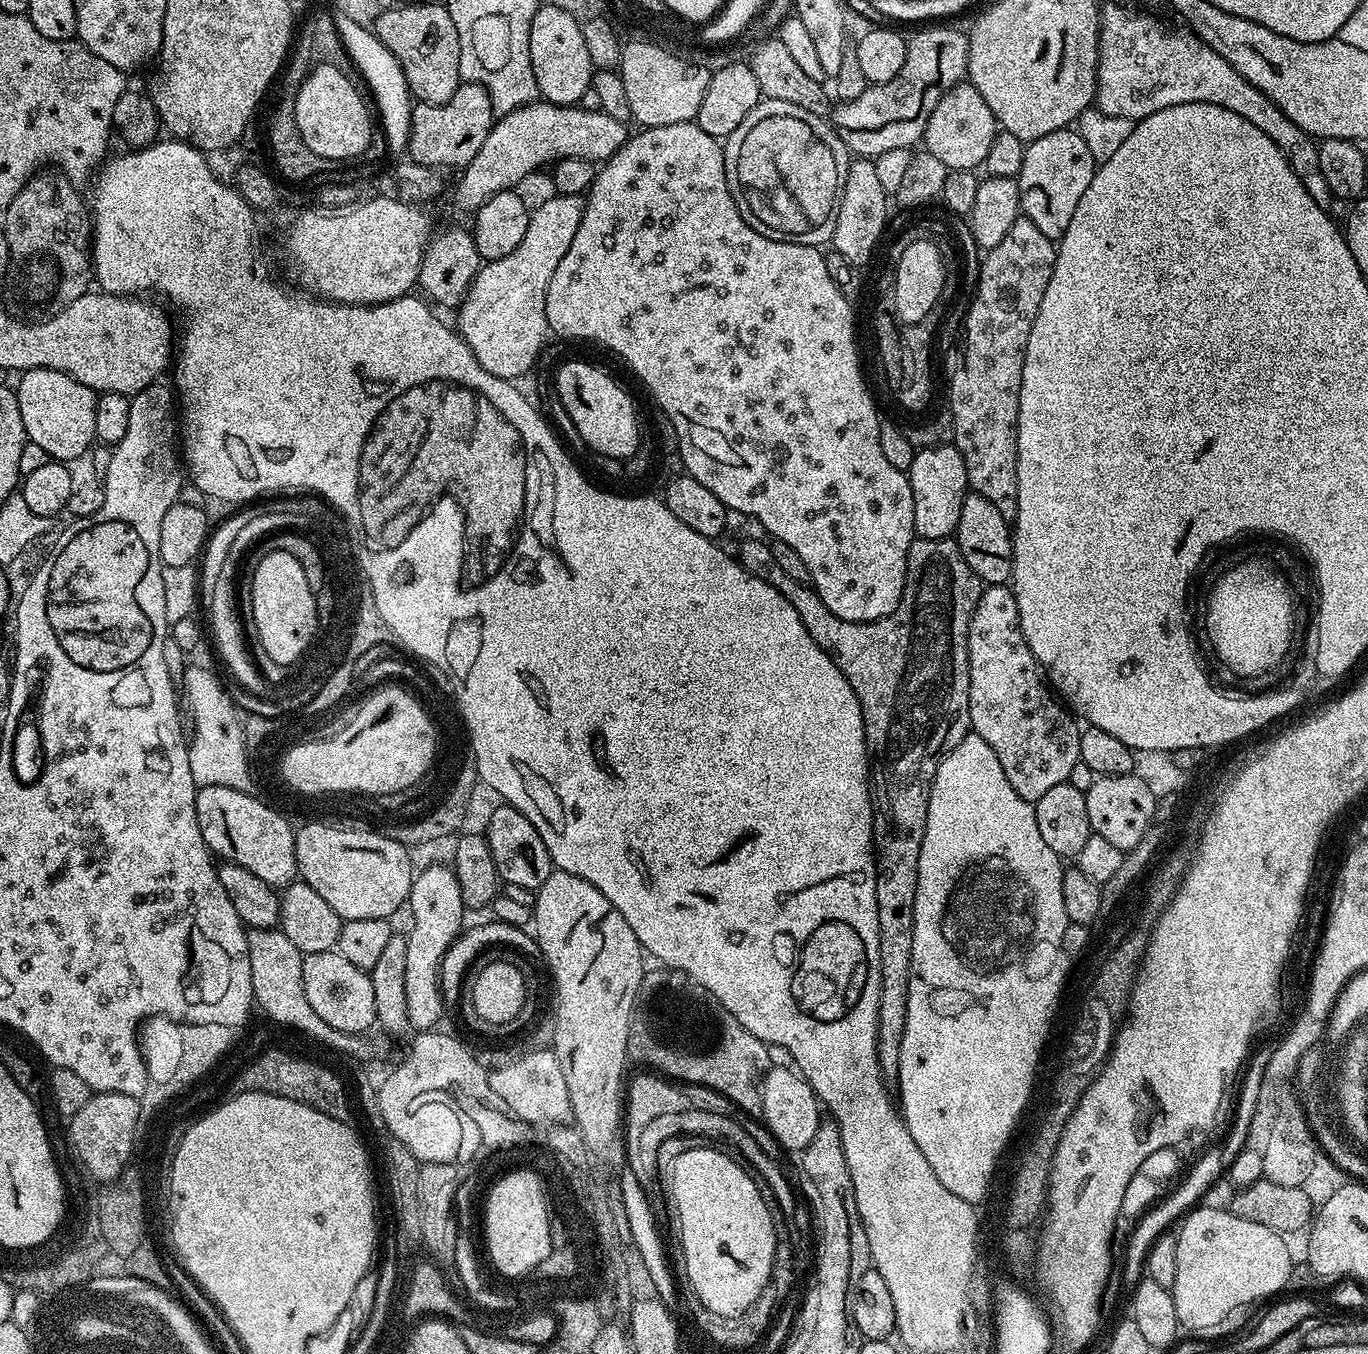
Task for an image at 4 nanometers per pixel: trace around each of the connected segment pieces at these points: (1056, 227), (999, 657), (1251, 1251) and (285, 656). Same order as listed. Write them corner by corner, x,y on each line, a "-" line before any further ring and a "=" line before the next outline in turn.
1067,128
1052,131
1034,141
1029,141
1022,158
1022,170
1018,177
1020,188
1020,211
1023,219
1034,222
1046,238
1059,241
1064,235
1070,218
1074,218
1074,209
1086,186
1094,178
1098,161
1090,154
1086,142
1075,129
=
994,584
981,591
978,606
970,618
968,657
970,658
971,731
980,736
982,742
986,742
990,750
994,750
994,754
998,754
998,762
1002,762
1002,770
1006,770
1006,778
1010,778
1010,786
1018,790
1023,800
1035,802
1052,787
1068,783
1070,770
1074,770
1074,766
1080,763
1082,728
1072,721
1073,713
1050,691
1045,673
1022,634
1022,626
1018,618
1018,602
1011,587
=
1204,1207
1187,1213
1179,1225
1177,1277
1171,1289
1181,1329
1189,1328
1192,1334
1204,1334
1220,1316
1230,1315
1243,1304
1264,1300
1290,1284
1290,1254
1286,1254
1283,1235
1235,1216
1230,1210
=
266,554
251,569
252,617
262,649
276,663
296,661
307,650
306,638
317,631
316,593
310,590
302,566
291,554

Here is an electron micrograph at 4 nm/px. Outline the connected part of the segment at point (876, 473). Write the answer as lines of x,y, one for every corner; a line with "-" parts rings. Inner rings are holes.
695,122
687,124
671,124
670,126
658,126
657,128
644,128
640,133
629,135
627,143
619,148
608,160
599,165
596,177
592,187
586,193
586,203
582,222
578,222
578,234
574,234
574,242
570,242
570,250
566,250
566,255
562,257
562,262
558,262
558,267
554,269
554,274
550,277
550,286
546,290
546,318
548,327
553,333
560,336
569,336
572,340
593,340
596,344
601,344
604,348
609,348
616,356
621,356
628,363
628,368
648,387
650,395
656,399
656,404
662,411
668,415
668,420
672,423
672,428
676,431
676,440
680,443
680,456
684,459
683,471
702,482
710,494
714,494
721,500
725,508
742,510
742,514
750,514
762,522
765,533
772,540
781,540
786,542
786,546
794,546
796,553
802,557
802,562
806,562
806,570
810,570
810,584
815,588
816,593
822,598
826,610
838,618
842,618
851,624
858,622
870,622
871,620
881,620
886,618
898,606
898,602
904,593
904,583
906,582
906,570
908,569
908,551
913,540
917,539
916,527
914,526
914,494
910,490
907,472
898,470
898,466
890,466
886,454
882,454
882,442
880,441
880,425
882,417
876,413
876,404
872,401
872,392
868,389
868,384
864,381
864,372
860,369
860,352
856,349
856,320
852,317
853,301
847,300
834,286
834,278
830,278
830,270
826,270
824,261
825,253
819,247
811,244
791,244
781,240
771,240
762,234
758,234
742,218
738,206
728,189
726,182
726,166
724,165
724,149
721,141
715,136
706,134

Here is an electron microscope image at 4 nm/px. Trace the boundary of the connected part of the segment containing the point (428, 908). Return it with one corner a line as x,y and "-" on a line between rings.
447,863
432,864
415,873
407,907
412,908
412,929
406,932
406,1013
411,1027
432,1030
446,1011
440,994
440,965
452,941
465,927
466,909
455,871

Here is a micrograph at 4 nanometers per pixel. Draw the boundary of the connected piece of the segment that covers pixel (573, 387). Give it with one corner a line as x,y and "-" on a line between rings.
572,360
557,370
556,392
573,430
597,457
625,460
639,450
642,430
636,421
636,408
614,377
584,360

